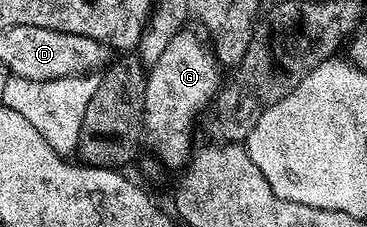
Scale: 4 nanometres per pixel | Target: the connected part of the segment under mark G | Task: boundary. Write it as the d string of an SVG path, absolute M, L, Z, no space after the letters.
M195 29L192 30L179 30L163 50L158 62L147 67L144 101L146 146L153 150L151 153L156 161L172 170L187 164L192 154L192 125L195 122L197 125L202 111L215 98L222 85L222 67L211 45Z

